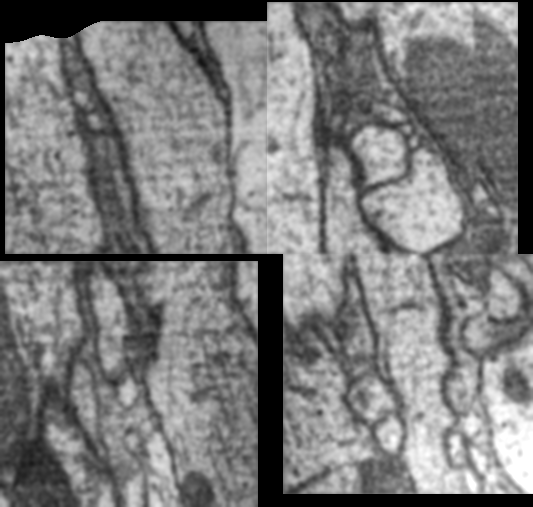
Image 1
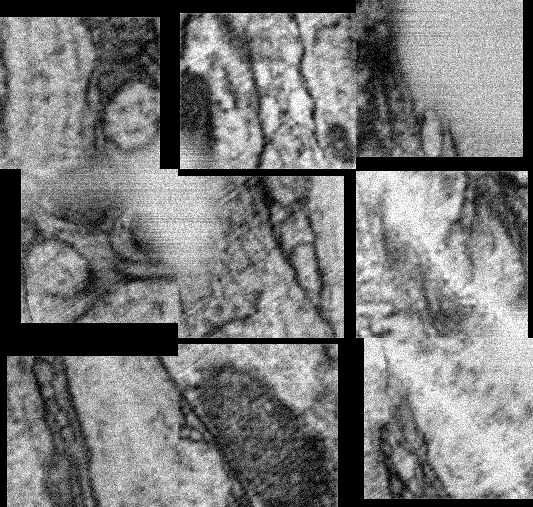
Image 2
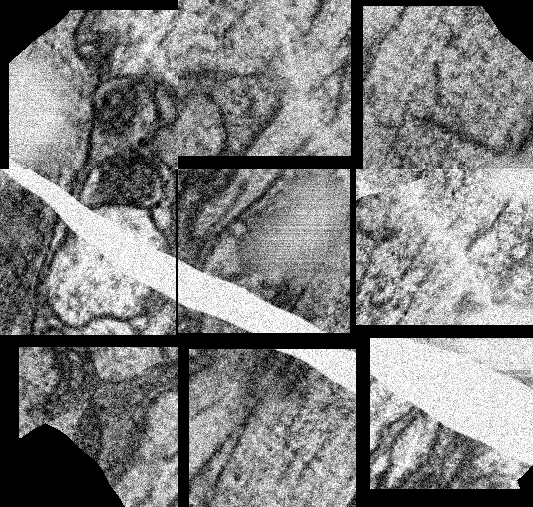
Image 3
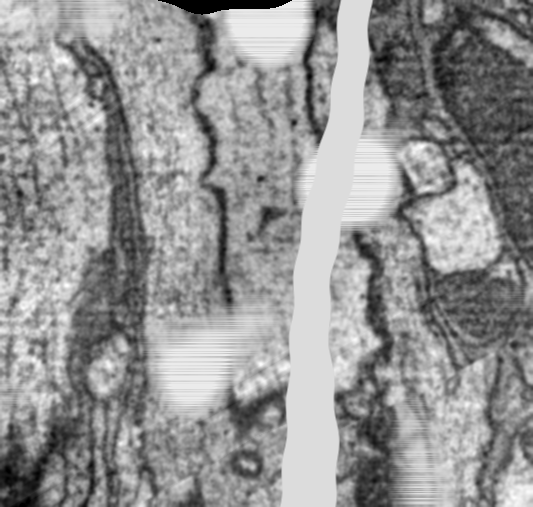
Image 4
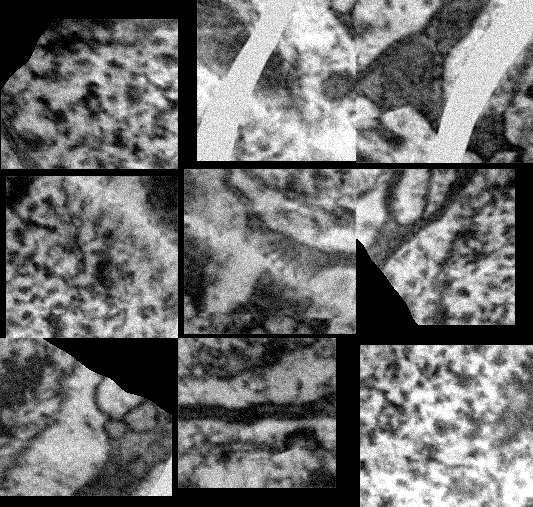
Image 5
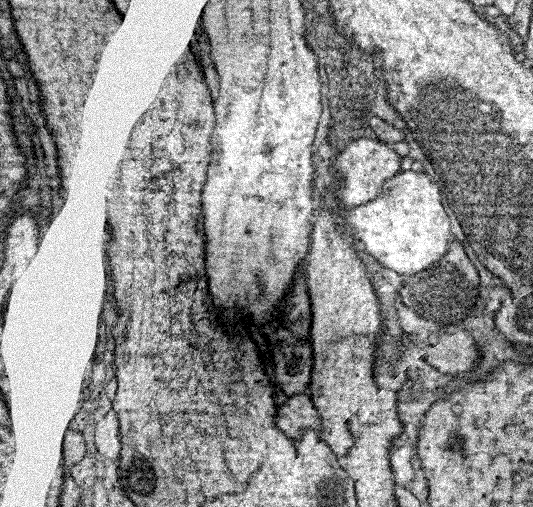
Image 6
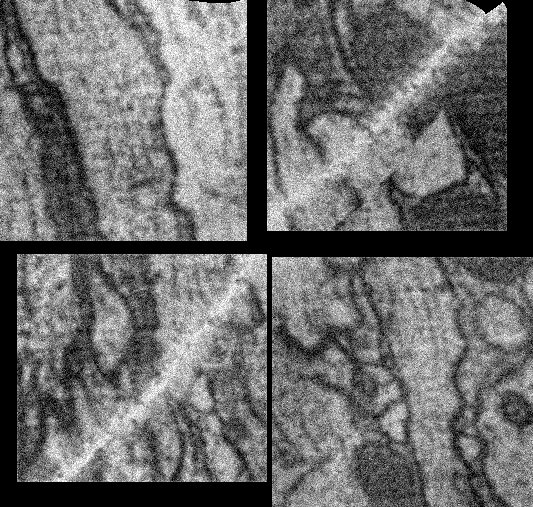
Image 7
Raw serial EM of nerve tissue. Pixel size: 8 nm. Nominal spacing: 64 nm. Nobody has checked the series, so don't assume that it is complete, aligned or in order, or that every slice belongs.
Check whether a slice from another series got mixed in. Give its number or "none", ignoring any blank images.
5

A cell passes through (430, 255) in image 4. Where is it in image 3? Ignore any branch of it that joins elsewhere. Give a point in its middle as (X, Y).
(98, 270)

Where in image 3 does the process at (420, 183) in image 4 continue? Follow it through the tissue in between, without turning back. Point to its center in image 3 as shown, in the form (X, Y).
(125, 354)

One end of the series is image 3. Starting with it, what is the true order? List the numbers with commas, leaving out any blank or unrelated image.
3, 2, 6, 1, 7, 4

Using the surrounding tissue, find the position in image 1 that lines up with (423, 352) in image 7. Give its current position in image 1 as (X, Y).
(423, 368)

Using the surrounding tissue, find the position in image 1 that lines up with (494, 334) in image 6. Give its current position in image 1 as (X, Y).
(527, 272)

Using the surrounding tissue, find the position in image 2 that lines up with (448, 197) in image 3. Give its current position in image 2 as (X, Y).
(353, 69)

